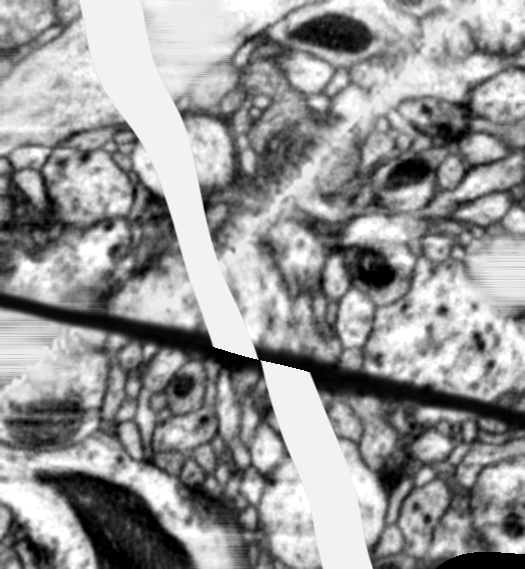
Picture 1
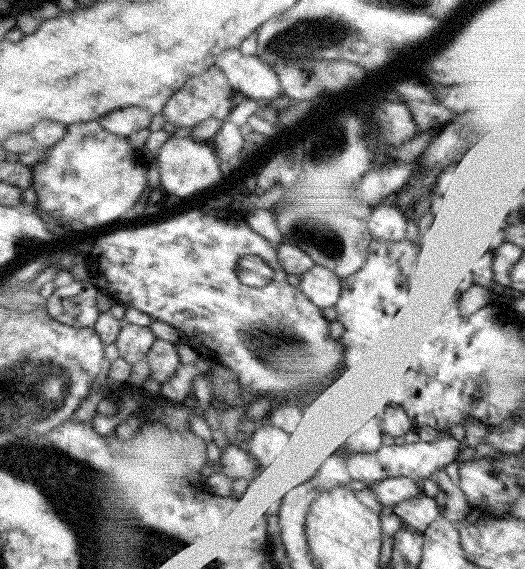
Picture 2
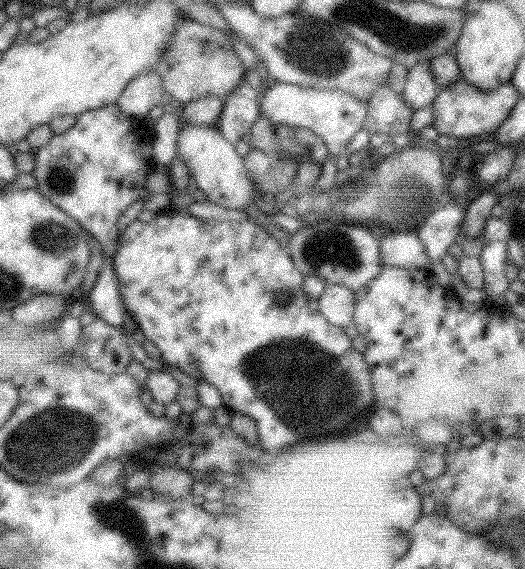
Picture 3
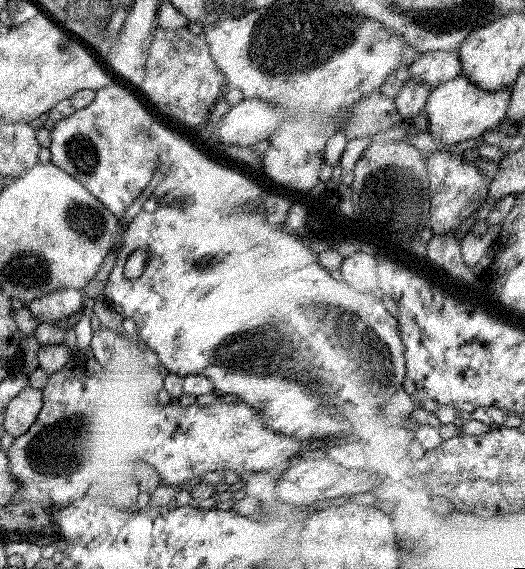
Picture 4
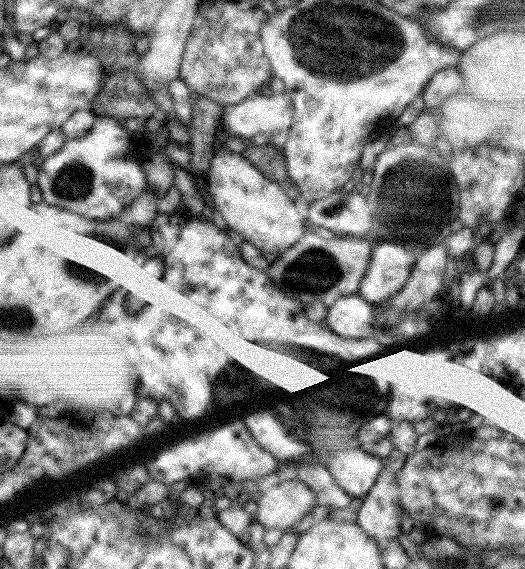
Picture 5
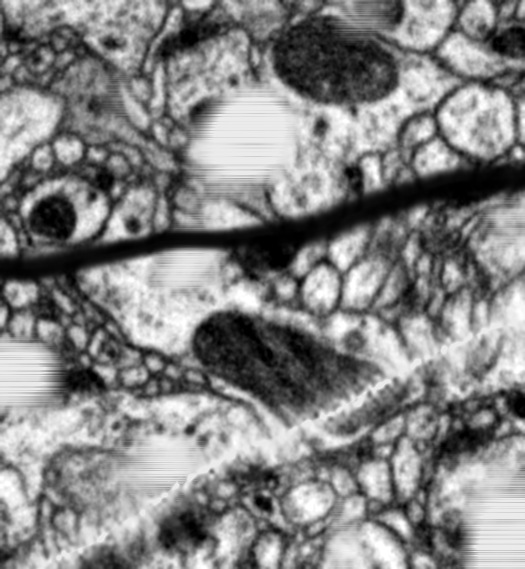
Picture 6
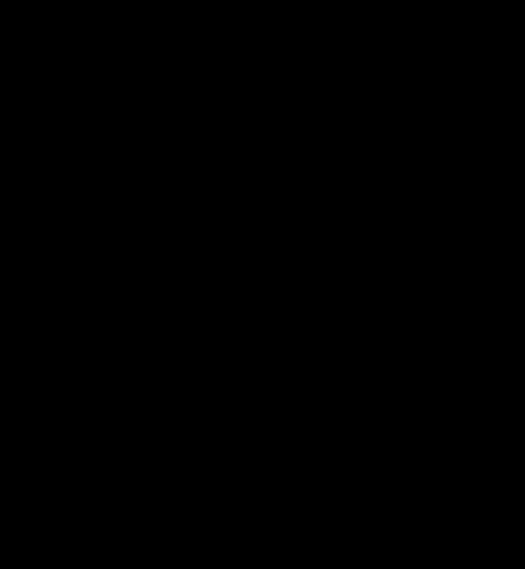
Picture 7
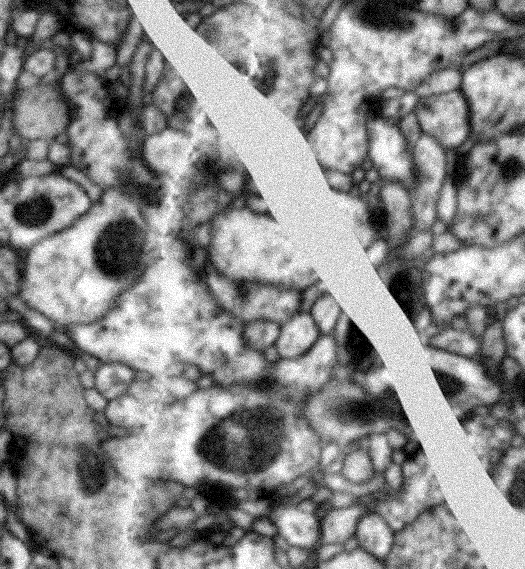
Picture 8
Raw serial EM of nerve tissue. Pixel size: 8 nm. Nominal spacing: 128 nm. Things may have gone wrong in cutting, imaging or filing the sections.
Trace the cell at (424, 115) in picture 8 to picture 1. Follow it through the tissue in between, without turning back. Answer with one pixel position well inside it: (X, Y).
(510, 97)

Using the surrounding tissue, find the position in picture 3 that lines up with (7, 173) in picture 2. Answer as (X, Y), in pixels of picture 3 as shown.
(21, 162)

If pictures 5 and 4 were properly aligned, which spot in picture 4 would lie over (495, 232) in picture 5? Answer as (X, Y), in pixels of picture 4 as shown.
(454, 253)

